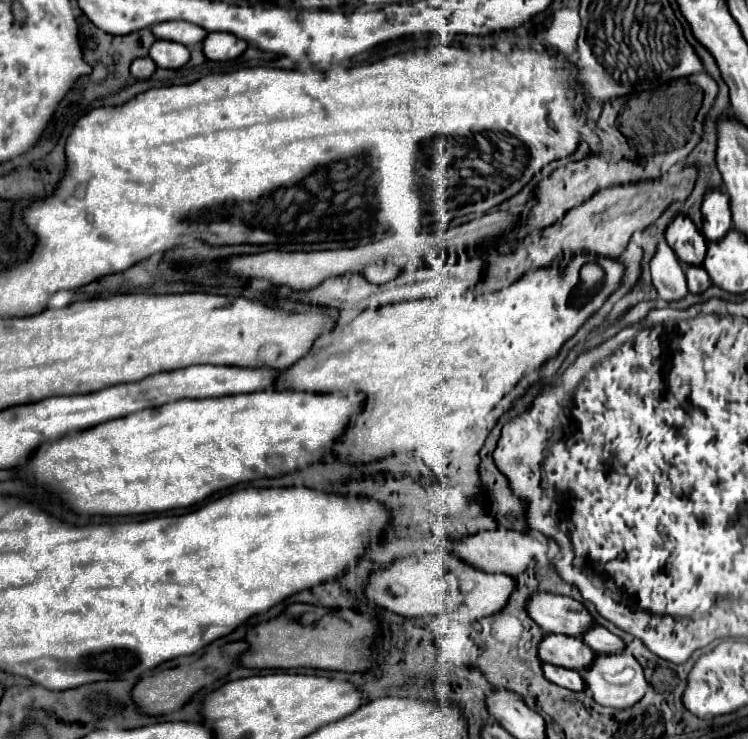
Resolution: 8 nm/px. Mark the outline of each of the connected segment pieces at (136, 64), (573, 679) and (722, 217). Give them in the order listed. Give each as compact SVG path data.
M136 58L136 60L132 62L132 66L130 66L132 76L138 78L138 80L148 78L154 70L156 70L156 64L154 64L150 58Z
M544 664L544 674L554 684L568 688L572 692L584 692L586 690L586 682L584 682L582 674L576 672L576 670L566 670L566 668L556 668L552 664Z
M710 190L702 202L702 216L704 216L704 226L702 226L704 238L708 238L708 242L722 240L722 236L726 236L732 228L728 194Z

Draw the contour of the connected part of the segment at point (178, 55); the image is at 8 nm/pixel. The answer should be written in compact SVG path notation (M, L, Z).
M156 40L150 48L150 58L160 68L180 68L188 62L190 52L188 48L184 48L184 44L172 40Z

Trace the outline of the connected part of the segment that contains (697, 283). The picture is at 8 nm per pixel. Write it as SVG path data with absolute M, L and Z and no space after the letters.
M702 266L686 268L686 280L688 280L688 288L692 294L702 294L712 286L712 280Z

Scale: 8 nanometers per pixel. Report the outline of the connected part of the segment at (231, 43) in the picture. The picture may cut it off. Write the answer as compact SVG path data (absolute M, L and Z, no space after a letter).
M210 32L204 38L204 54L210 60L232 60L246 50L246 42L230 32Z

